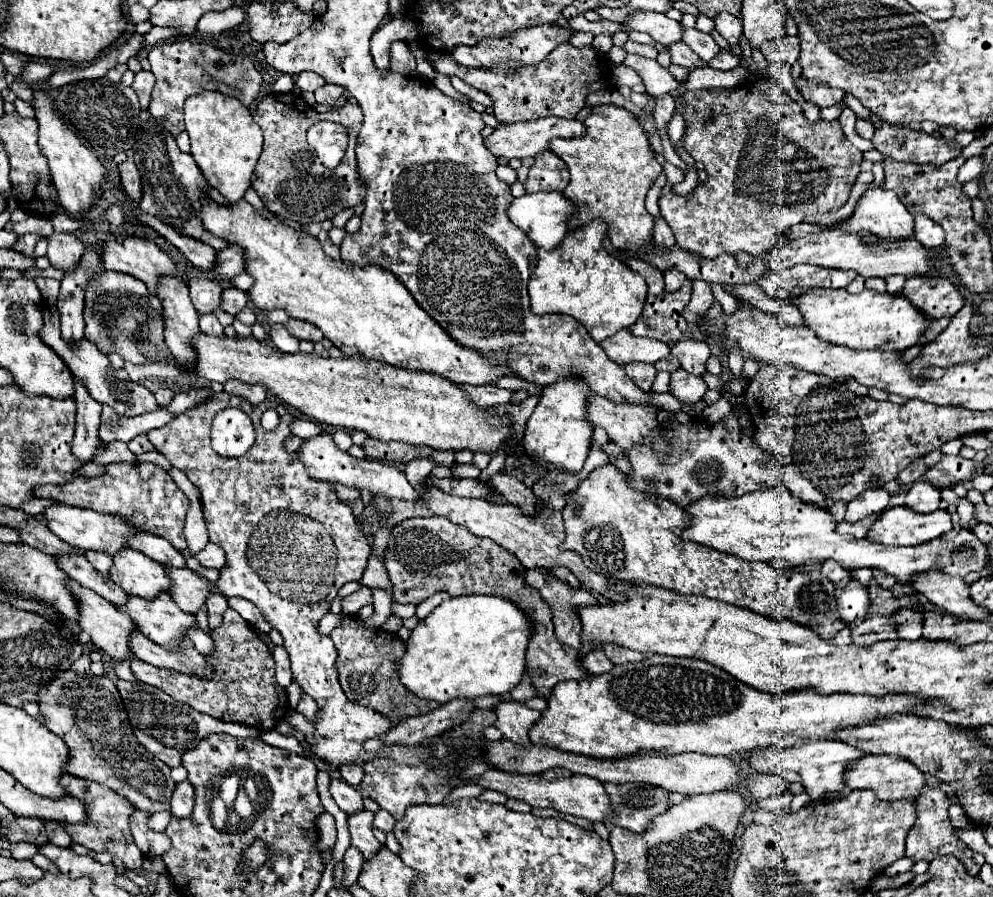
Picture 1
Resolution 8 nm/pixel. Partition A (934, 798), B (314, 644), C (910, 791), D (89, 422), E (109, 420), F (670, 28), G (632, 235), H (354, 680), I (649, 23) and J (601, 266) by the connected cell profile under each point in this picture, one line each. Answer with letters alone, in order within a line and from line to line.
A
B
C
D
E
F I
G
H
J

